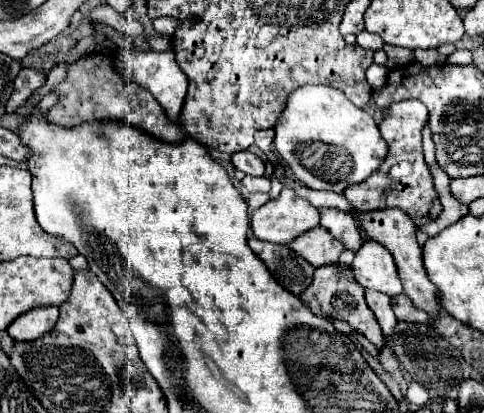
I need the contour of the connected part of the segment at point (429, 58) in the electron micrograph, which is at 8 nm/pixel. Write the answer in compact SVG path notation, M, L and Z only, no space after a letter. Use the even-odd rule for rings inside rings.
M417 49L413 51L416 61L425 67L433 65L442 65L446 61L446 56L440 55L436 49Z

